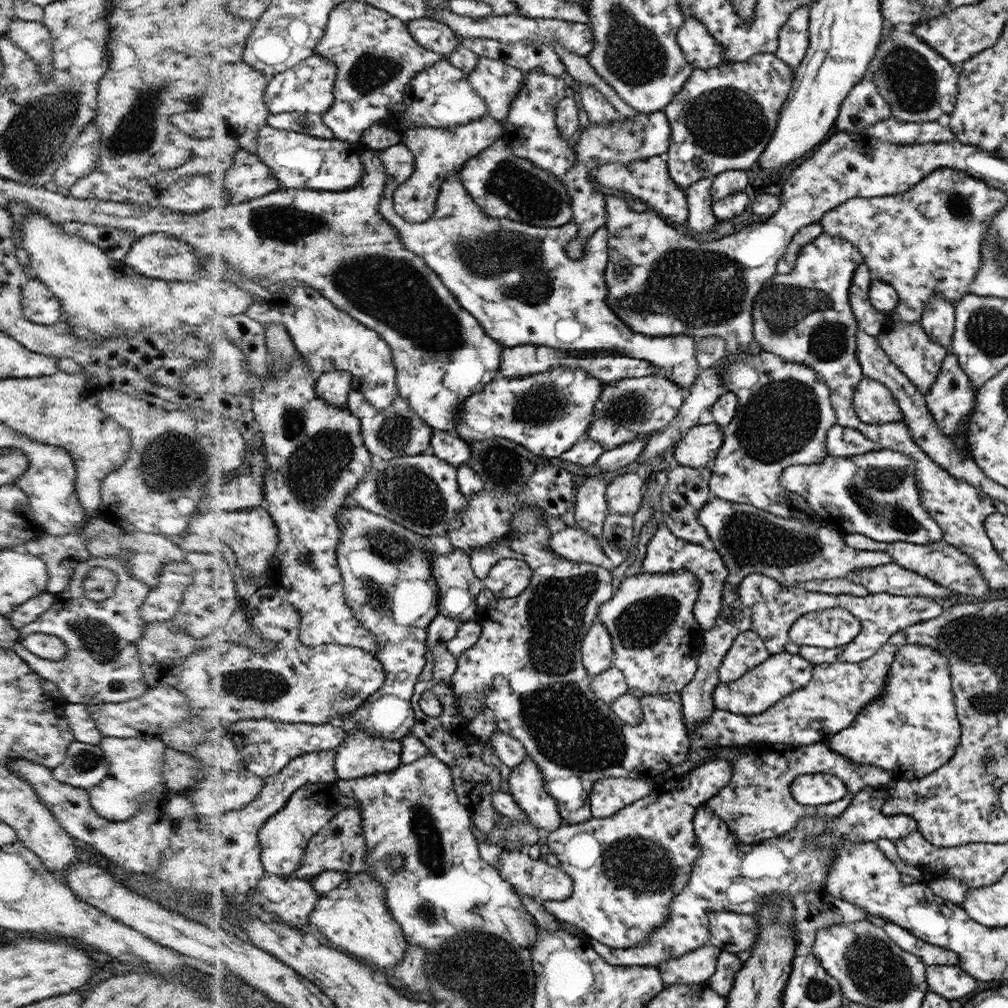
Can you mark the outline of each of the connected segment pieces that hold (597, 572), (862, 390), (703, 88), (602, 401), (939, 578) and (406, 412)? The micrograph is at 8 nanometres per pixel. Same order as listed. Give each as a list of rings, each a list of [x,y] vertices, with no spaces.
[[[520,505],[510,525],[513,529],[510,535],[469,550],[472,571],[483,580],[499,560],[524,560],[532,568],[531,584],[514,598],[498,598],[486,589],[478,594],[477,616],[474,620],[481,628],[480,638],[472,648],[459,656],[459,666],[452,678],[452,685],[457,698],[480,695],[480,701],[486,703],[487,710],[496,718],[497,730],[520,740],[543,771],[547,794],[558,803],[563,821],[567,824],[584,823],[593,818],[591,789],[598,779],[616,777],[652,780],[652,776],[680,766],[688,757],[690,742],[687,725],[683,721],[682,694],[644,694],[640,699],[643,718],[638,726],[623,722],[610,705],[596,698],[591,690],[595,675],[588,673],[583,665],[582,644],[587,630],[598,619],[599,610],[615,596],[612,574],[600,565],[574,562],[556,555],[548,545],[552,533],[538,505]]]
[[[865,377],[854,392],[855,413],[869,424],[905,420],[891,390],[875,379]]]
[[[756,54],[748,60],[728,62],[708,70],[695,68],[679,95],[662,110],[671,122],[671,146],[665,159],[674,182],[685,189],[702,178],[713,178],[726,169],[748,169],[755,165],[779,124],[779,114],[789,98],[794,76],[794,68],[776,54]]]
[[[660,375],[624,378],[608,383],[600,392],[599,402],[596,402],[587,438],[612,450],[640,436],[651,437],[671,424],[680,412],[685,397],[686,392],[678,384]]]
[[[842,533],[842,538],[856,550],[886,552],[886,554],[892,556],[892,563],[914,571],[916,574],[921,574],[925,578],[936,582],[936,585],[952,590],[955,594],[966,594],[977,596],[978,598],[982,598],[982,600],[990,600],[992,591],[997,591],[988,587],[988,584],[983,580],[980,568],[976,566],[975,562],[972,562],[970,556],[964,554],[964,551],[960,550],[959,547],[952,546],[944,540],[931,544],[912,544],[911,542],[902,541],[889,543],[876,542],[875,539],[868,538],[863,534],[845,533]]]
[[[354,389],[347,404],[354,414],[362,419],[363,436],[368,449],[375,458],[392,460],[422,454],[432,450],[436,428],[420,416],[410,401],[404,396],[398,397],[392,406],[379,410],[362,391]]]

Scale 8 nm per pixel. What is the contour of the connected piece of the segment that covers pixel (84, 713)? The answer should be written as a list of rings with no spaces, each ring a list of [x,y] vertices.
[[[67,703],[65,714],[68,726],[70,726],[70,730],[72,730],[76,741],[95,745],[101,743],[103,735],[96,726],[96,722],[92,720],[92,716],[90,716],[88,705]]]

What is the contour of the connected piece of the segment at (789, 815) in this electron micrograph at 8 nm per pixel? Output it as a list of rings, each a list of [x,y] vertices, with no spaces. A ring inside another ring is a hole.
[[[828,742],[816,743],[803,747],[793,747],[788,743],[781,743],[778,747],[782,751],[782,760],[776,758],[776,760],[772,762],[772,758],[770,758],[770,760],[766,762],[766,756],[764,756],[762,761],[756,758],[752,760],[743,758],[738,760],[737,763],[732,763],[731,781],[728,782],[727,786],[724,786],[724,789],[719,791],[719,794],[716,794],[715,797],[705,802],[707,808],[713,814],[718,815],[723,822],[726,822],[730,829],[742,840],[742,843],[748,846],[788,834],[790,830],[796,829],[799,821],[805,817],[840,817],[848,810],[851,801],[866,788],[884,786],[888,784],[888,782],[891,782],[896,775],[895,772],[887,771],[874,765],[855,763],[848,757],[830,749]],[[816,773],[830,773],[839,780],[842,780],[847,787],[847,796],[843,800],[824,805],[822,808],[816,806],[803,806],[802,803],[794,798],[792,790],[793,781],[802,777],[802,774]]]

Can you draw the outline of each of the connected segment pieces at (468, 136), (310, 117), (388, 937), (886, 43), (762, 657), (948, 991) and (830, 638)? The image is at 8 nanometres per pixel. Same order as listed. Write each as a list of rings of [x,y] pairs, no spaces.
[[[486,114],[476,121],[447,129],[437,129],[430,126],[410,129],[404,134],[403,142],[410,147],[417,158],[417,171],[412,179],[400,186],[395,194],[396,210],[408,222],[426,222],[433,217],[440,207],[445,187],[452,174],[458,174],[462,164],[475,158],[488,146],[502,138],[503,125],[495,118]]]
[[[284,112],[273,114],[269,125],[282,130],[295,130],[301,133],[316,135],[318,138],[336,139],[334,129],[326,123],[324,115],[312,112]]]
[[[365,871],[346,874],[344,882],[336,890],[324,893],[310,920],[328,941],[344,948],[350,954],[356,954],[368,962],[382,966],[390,974],[406,958],[406,952],[411,946],[406,932],[388,906],[386,888],[376,876]]]
[[[892,27],[885,32],[885,37],[879,44],[879,50],[867,70],[867,75],[874,78],[876,90],[880,90],[879,94],[890,106],[893,118],[909,123],[929,123],[945,120],[955,109],[955,103],[958,101],[960,72],[962,72],[960,65],[945,59],[924,39],[912,33],[912,28]]]
[[[750,629],[740,633],[720,665],[720,680],[724,683],[739,680],[744,674],[756,669],[756,666],[762,665],[770,656],[770,649],[764,638],[756,634],[756,631]]]
[[[959,965],[927,966],[927,982],[931,992],[941,994],[949,1001],[964,998],[978,986],[977,980]]]
[[[832,607],[802,615],[788,632],[798,646],[834,647],[850,644],[860,634],[860,620],[842,607]]]

